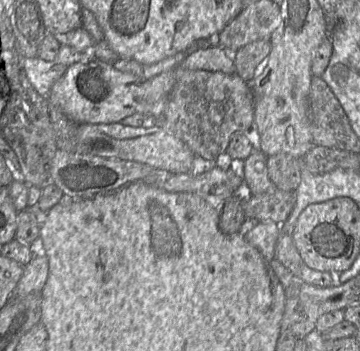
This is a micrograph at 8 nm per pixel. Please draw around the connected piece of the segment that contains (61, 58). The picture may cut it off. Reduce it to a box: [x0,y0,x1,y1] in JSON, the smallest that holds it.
[23,44,96,97]

